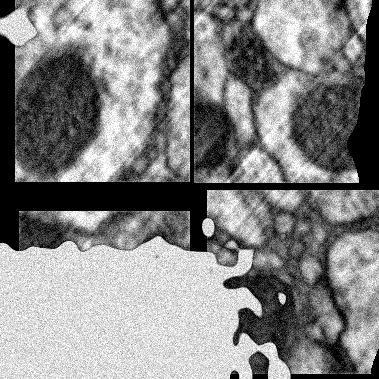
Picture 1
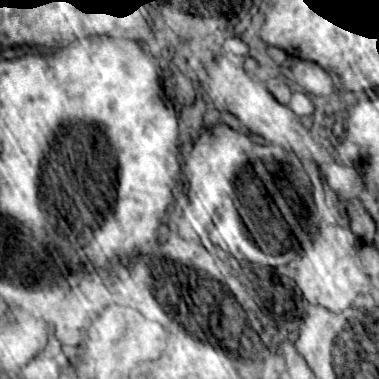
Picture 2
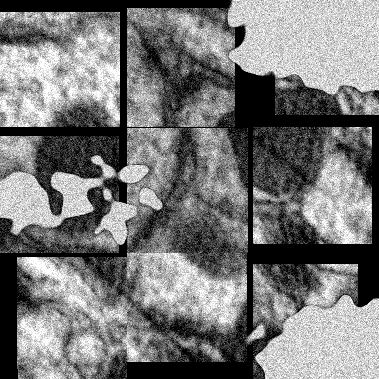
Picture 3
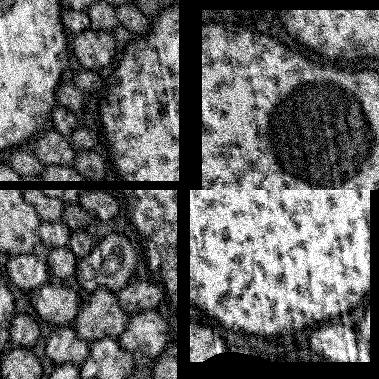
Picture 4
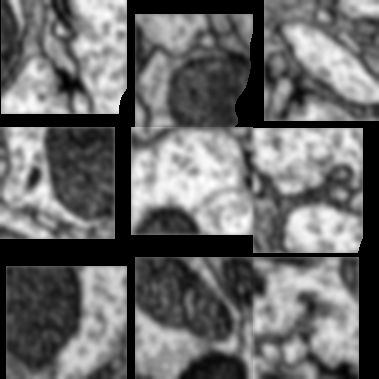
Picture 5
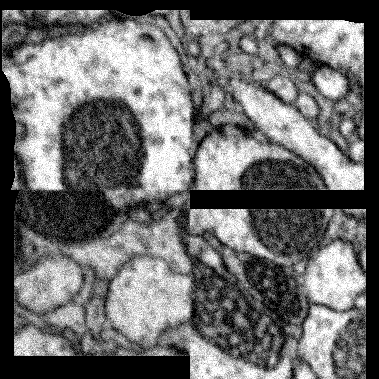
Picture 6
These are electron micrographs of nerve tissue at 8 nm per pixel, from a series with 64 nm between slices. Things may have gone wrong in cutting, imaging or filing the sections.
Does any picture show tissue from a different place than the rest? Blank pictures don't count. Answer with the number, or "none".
4

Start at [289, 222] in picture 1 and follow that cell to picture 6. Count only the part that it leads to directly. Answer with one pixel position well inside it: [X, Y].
[284, 89]

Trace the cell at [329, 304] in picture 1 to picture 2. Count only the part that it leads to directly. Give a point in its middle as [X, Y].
[360, 223]

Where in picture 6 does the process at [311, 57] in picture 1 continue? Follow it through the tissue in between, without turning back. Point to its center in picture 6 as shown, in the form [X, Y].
[333, 278]

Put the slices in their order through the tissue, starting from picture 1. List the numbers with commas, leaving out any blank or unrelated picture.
1, 3, 5, 2, 6

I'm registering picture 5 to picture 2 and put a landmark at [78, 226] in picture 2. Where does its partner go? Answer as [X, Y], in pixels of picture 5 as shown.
[39, 342]

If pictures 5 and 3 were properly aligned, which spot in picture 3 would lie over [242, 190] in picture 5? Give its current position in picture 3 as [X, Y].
[140, 70]

